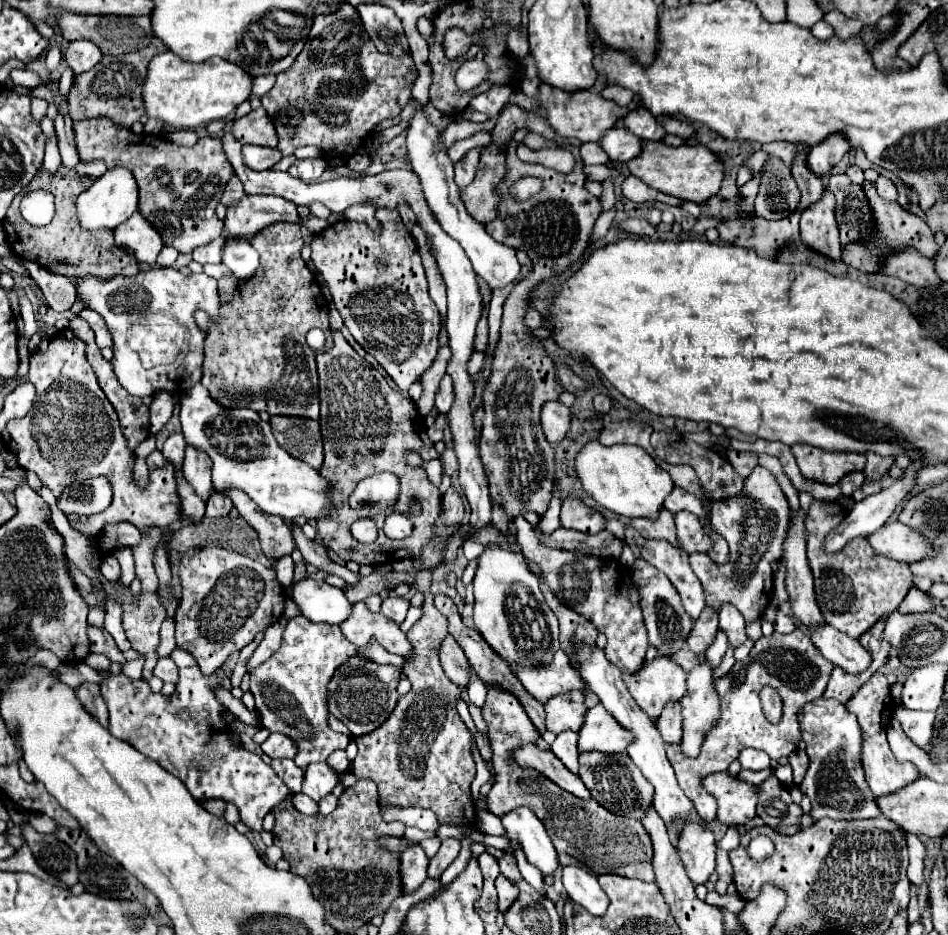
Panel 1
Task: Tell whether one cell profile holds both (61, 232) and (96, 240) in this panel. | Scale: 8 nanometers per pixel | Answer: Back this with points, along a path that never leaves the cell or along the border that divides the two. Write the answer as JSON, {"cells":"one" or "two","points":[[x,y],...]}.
{"cells":"one","points":[[71,238],[81,244]]}

